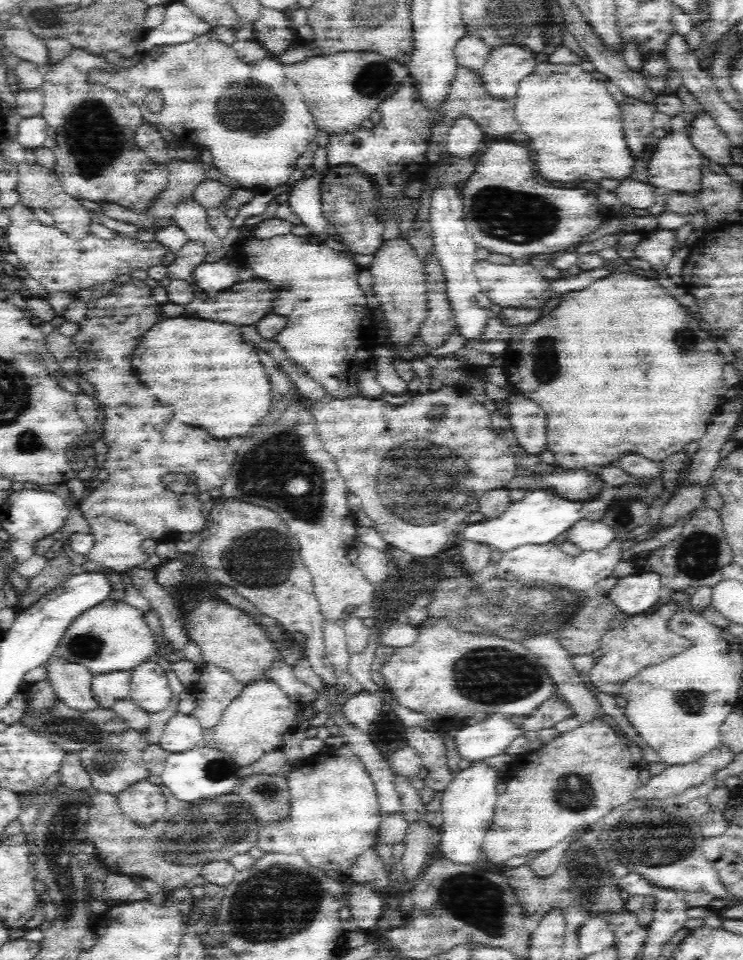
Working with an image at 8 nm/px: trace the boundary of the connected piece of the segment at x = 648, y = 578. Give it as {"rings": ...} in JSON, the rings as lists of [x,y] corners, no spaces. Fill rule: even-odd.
{"rings":[[[638,569],[636,573],[618,579],[608,595],[627,615],[646,615],[659,605],[662,587],[660,575]]]}

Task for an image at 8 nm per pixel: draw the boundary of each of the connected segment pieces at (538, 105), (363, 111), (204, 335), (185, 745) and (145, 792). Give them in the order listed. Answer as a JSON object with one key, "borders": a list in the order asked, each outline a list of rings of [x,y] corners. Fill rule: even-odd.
{"borders":[[[[549,61],[536,65],[532,74],[520,80],[516,98],[514,114],[522,126],[521,132],[528,134],[532,140],[532,148],[538,150],[542,158],[538,160],[540,176],[546,182],[600,182],[600,180],[618,180],[624,182],[630,179],[634,172],[634,158],[628,150],[624,130],[622,130],[622,116],[620,116],[620,103],[614,102],[608,93],[606,85],[601,80],[592,77],[575,64],[553,64]]],[[[338,52],[309,57],[298,64],[284,65],[284,72],[297,84],[316,126],[329,134],[360,128],[364,120],[378,112],[384,98],[396,92],[408,78],[407,67],[376,52]]],[[[170,318],[156,326],[152,326],[140,340],[132,364],[138,370],[138,378],[142,383],[148,384],[148,390],[152,396],[156,396],[160,402],[168,404],[178,420],[183,424],[198,426],[216,437],[218,440],[246,436],[252,432],[254,426],[258,426],[266,414],[272,412],[271,383],[269,371],[264,366],[252,346],[244,346],[240,334],[234,332],[228,324],[218,324],[212,320],[200,320],[200,318]]],[[[178,712],[165,724],[159,745],[169,753],[186,752],[200,745],[203,732],[196,717]]],[[[143,780],[132,784],[117,798],[120,810],[134,824],[148,826],[160,820],[166,810],[166,799],[161,786]]]]}

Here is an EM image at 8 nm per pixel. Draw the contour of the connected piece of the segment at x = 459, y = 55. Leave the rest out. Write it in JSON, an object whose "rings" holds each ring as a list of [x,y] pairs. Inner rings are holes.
{"rings":[[[467,33],[458,41],[454,57],[459,68],[479,72],[490,57],[491,49],[479,36],[470,36]]]}

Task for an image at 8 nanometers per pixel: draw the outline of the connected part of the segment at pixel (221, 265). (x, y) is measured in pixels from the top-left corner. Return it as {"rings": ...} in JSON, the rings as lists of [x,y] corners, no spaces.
{"rings":[[[226,259],[213,263],[202,263],[194,270],[194,280],[208,296],[226,292],[232,285],[240,282],[239,266],[234,261]]]}

